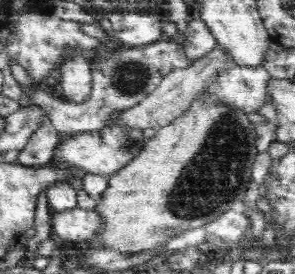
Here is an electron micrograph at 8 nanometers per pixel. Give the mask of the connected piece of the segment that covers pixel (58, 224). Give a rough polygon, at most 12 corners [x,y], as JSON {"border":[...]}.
{"border":[[78,206],[50,212],[52,236],[80,242],[96,237],[102,218]]}

